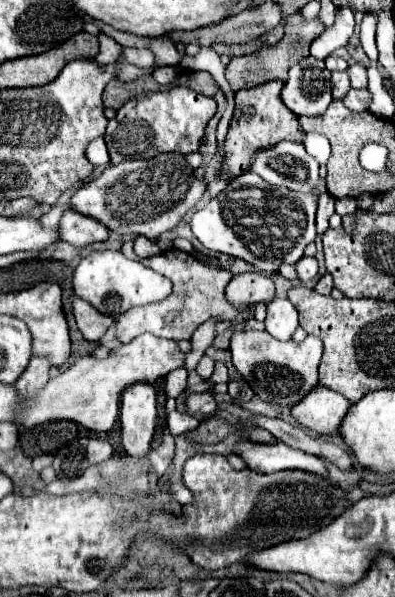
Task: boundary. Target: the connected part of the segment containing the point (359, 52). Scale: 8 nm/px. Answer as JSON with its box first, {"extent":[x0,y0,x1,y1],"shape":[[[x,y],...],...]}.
{"extent":[347,42,374,68],"shape":[[[349,42],[347,48],[351,56],[357,62],[363,63],[367,68],[369,68],[374,64],[374,62],[366,55],[366,53],[364,52],[364,50],[360,45],[356,47],[353,47],[353,46],[351,47]]]}

